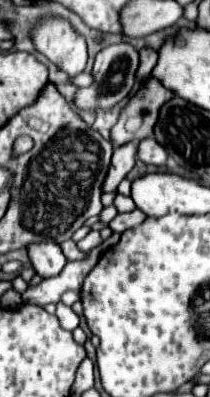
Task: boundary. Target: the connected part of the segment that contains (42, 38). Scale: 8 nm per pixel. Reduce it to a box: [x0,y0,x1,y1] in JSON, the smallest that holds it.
[32,19,88,77]

